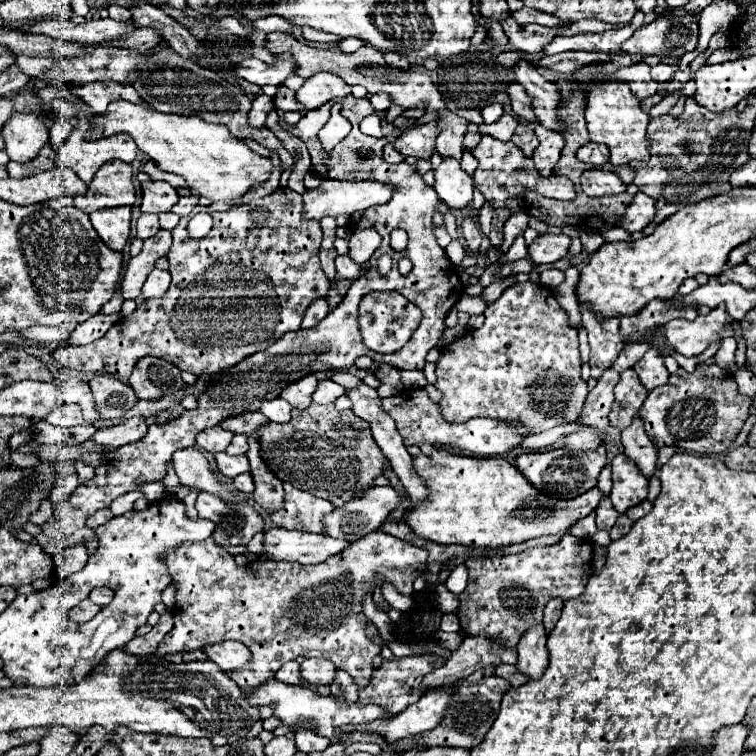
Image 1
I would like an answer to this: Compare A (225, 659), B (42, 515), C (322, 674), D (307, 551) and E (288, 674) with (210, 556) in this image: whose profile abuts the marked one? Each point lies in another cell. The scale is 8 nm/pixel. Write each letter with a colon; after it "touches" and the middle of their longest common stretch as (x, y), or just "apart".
A: touches (240, 642)
B: apart
C: touches (325, 659)
D: touches (306, 563)
E: touches (282, 665)

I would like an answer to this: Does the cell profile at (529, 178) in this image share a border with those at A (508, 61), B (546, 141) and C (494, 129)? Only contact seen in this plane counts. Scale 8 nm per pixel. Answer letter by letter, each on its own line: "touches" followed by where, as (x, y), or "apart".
A: apart
B: touches (537, 170)
C: touches (496, 137)

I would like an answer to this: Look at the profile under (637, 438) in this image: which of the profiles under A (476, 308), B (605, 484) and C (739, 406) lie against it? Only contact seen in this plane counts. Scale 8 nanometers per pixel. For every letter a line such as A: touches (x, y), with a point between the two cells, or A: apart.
A: apart
B: apart
C: touches (646, 431)

